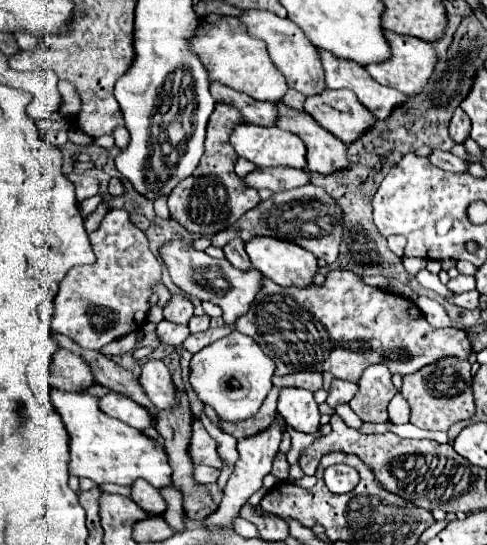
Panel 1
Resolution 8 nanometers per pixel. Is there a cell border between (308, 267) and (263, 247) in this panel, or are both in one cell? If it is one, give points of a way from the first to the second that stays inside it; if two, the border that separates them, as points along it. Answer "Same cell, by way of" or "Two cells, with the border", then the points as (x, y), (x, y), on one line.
Same cell, by way of (275, 262)

